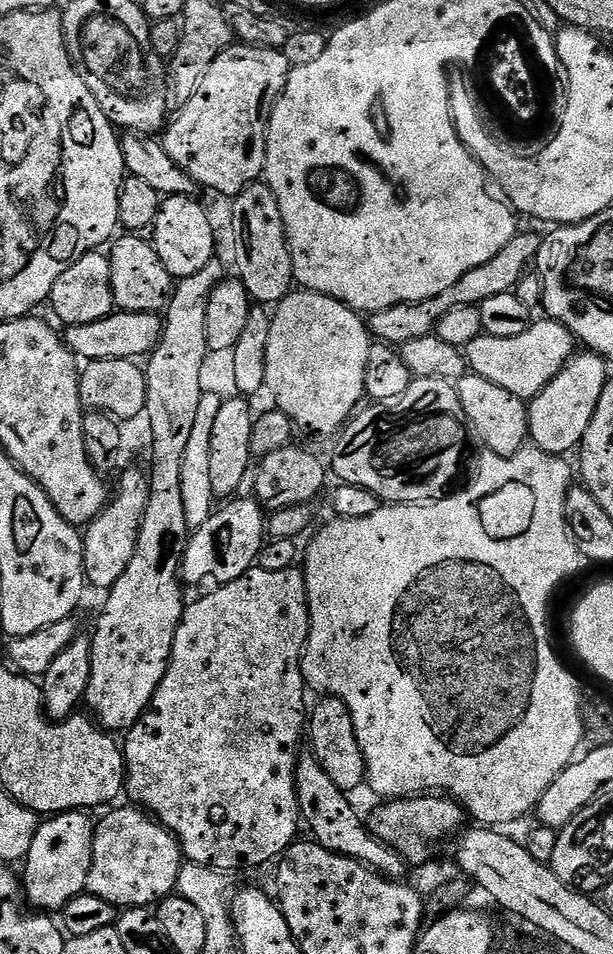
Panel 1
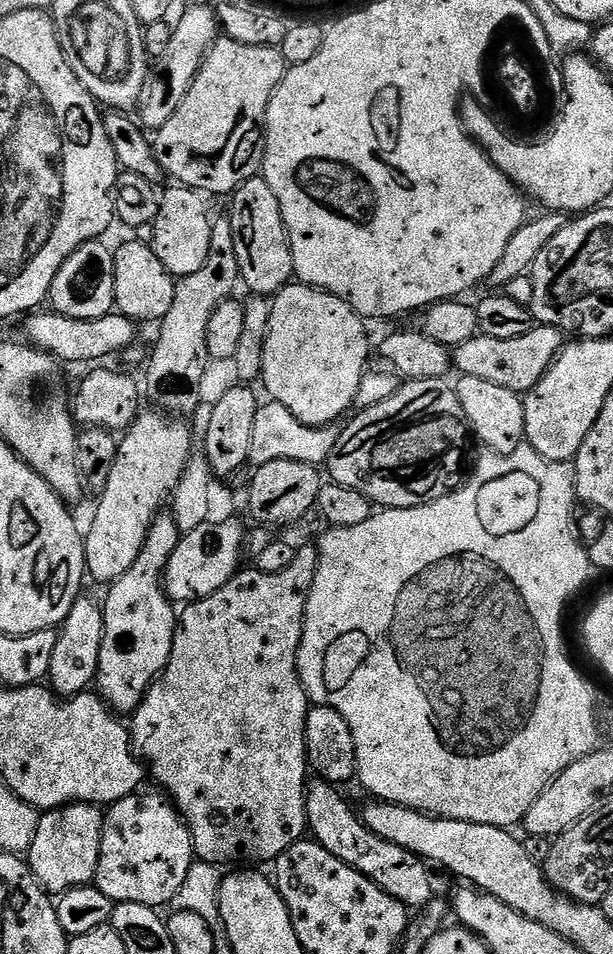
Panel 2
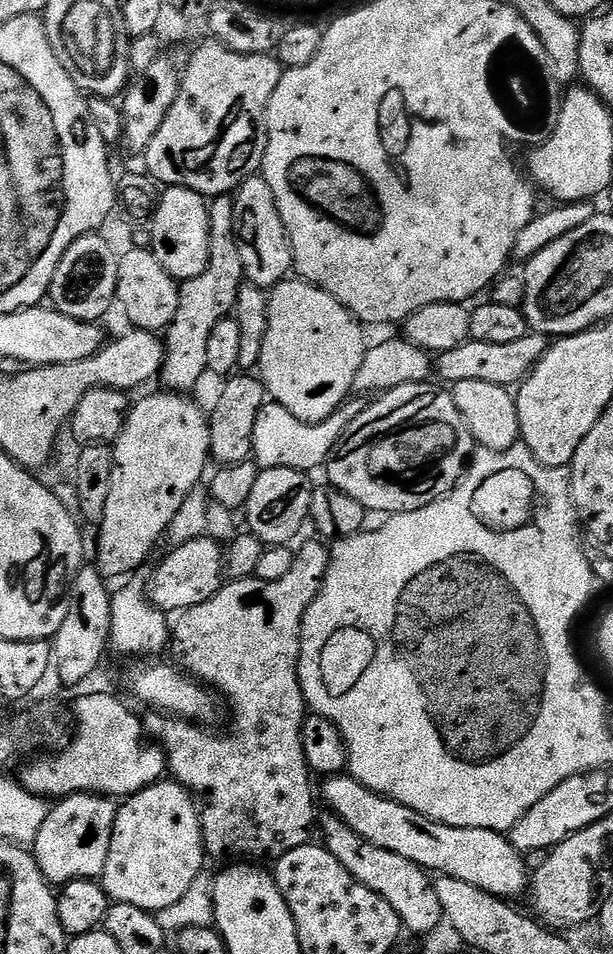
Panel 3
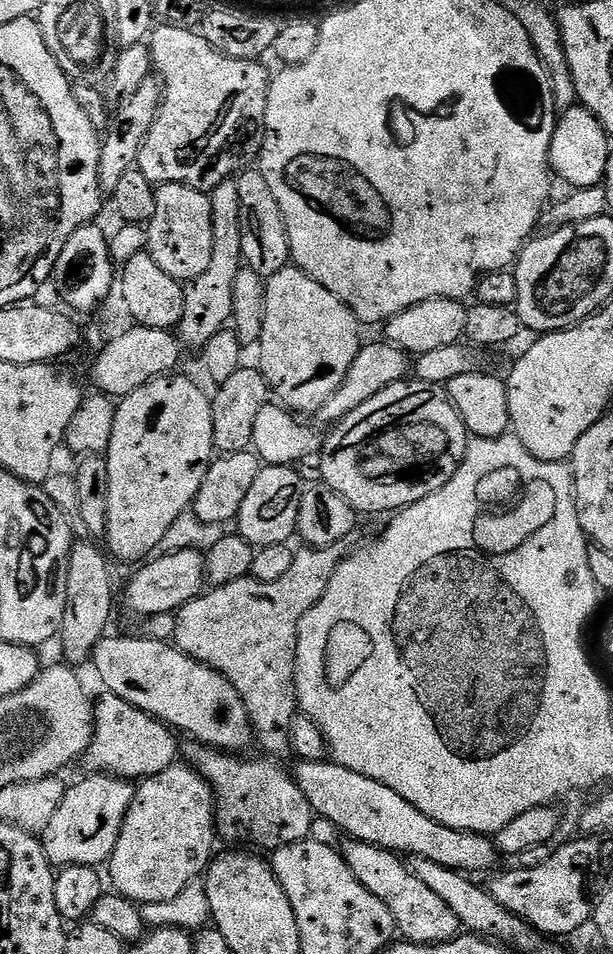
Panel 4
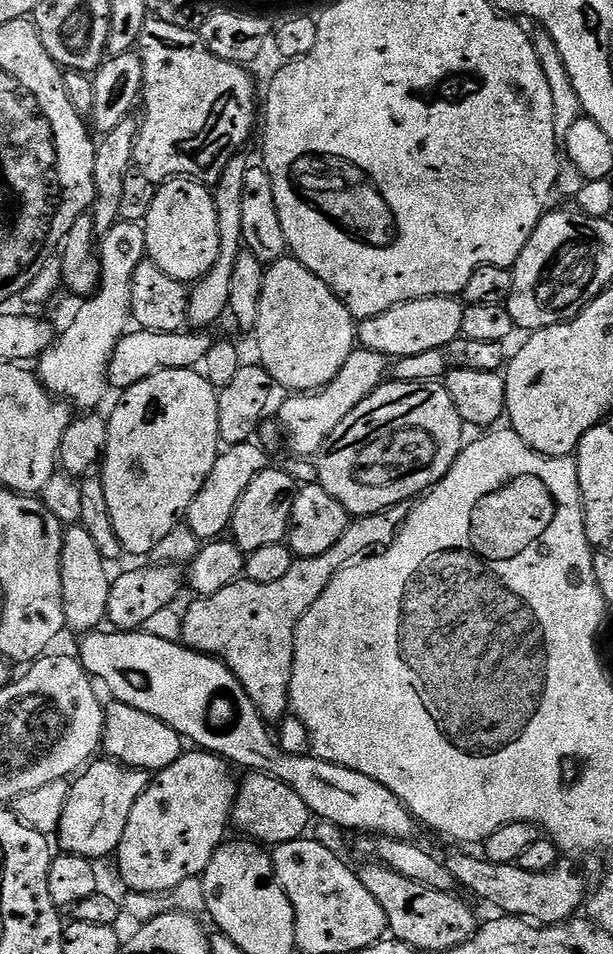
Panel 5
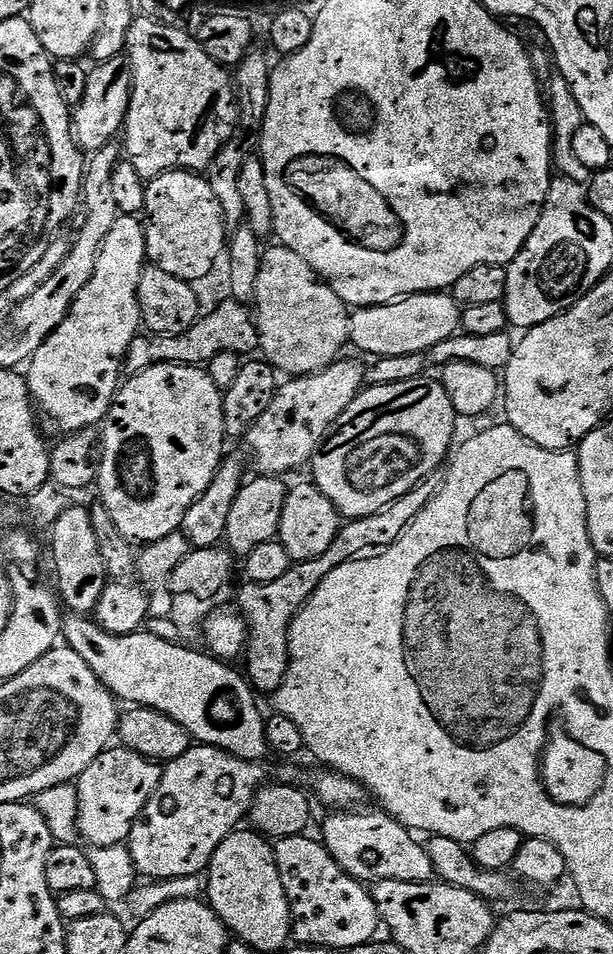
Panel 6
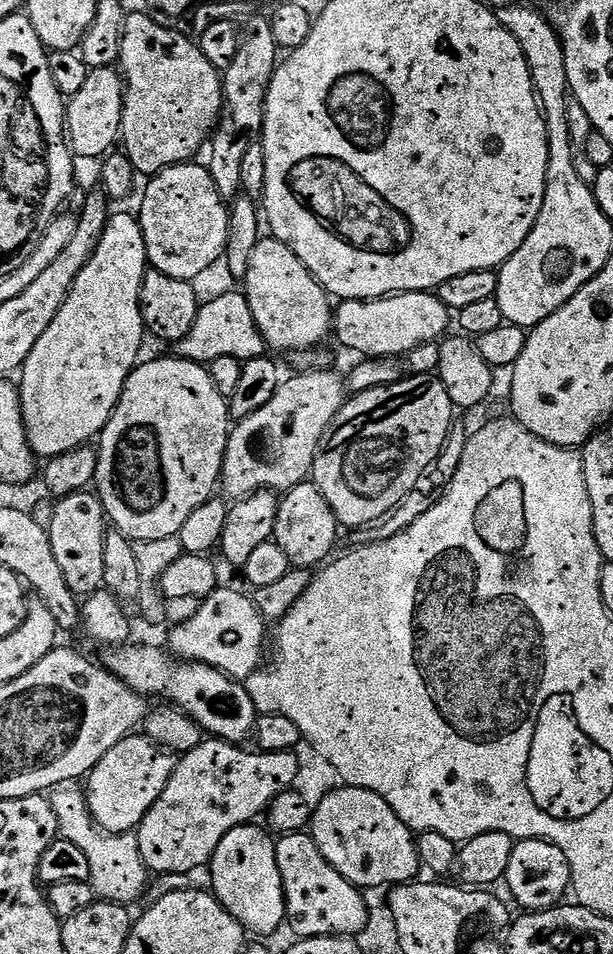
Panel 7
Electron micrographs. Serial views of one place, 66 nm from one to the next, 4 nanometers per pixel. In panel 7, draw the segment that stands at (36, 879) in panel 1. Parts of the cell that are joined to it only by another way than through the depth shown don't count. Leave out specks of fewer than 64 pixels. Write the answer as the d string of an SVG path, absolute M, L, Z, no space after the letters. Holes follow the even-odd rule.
M143 734L128 736L118 742L118 746L106 750L86 777L88 809L94 822L109 834L135 832L150 806L162 798L162 790L166 790L166 782L170 782L174 774L176 761L173 753L153 744Z

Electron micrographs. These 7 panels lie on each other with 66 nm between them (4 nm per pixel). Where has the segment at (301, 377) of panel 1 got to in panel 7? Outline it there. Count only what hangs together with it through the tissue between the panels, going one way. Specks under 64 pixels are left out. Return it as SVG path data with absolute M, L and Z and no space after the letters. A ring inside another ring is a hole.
M260 239L258 246L254 246L254 254L250 254L250 266L242 284L254 322L269 349L299 354L321 347L333 331L334 304L328 292L312 277L298 254L282 241Z

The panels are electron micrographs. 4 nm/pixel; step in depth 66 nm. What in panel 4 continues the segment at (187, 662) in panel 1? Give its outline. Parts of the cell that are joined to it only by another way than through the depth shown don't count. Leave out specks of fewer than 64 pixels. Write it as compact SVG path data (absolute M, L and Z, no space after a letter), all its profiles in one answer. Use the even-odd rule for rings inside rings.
M350 535L325 548L301 547L294 566L278 582L245 578L216 586L213 592L205 591L175 613L176 629L171 639L176 649L221 672L232 683L246 702L255 743L272 756L287 753L292 747L290 730L298 714L296 647L300 623L306 610L326 594L334 570L357 547L356 539ZM193 747L190 763L207 780L214 793L216 810L216 830L221 841L228 846L247 846L252 850L265 848L268 854L281 846L290 846L299 840L309 839L313 835L312 820L314 813L306 794L296 785L295 775L272 760L240 760L239 755L220 751L219 748Z

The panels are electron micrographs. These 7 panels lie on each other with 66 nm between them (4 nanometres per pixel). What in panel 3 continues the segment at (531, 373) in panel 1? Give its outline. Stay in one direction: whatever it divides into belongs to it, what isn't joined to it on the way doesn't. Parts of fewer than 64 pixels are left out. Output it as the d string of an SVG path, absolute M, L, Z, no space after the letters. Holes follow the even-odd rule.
M529 334L518 338L518 342L509 342L497 346L495 342L478 342L469 338L462 346L454 346L454 350L439 353L434 360L434 372L445 380L445 385L451 386L463 380L481 380L494 382L505 386L519 385L532 370L533 364L540 361L550 343L549 337L543 334Z

